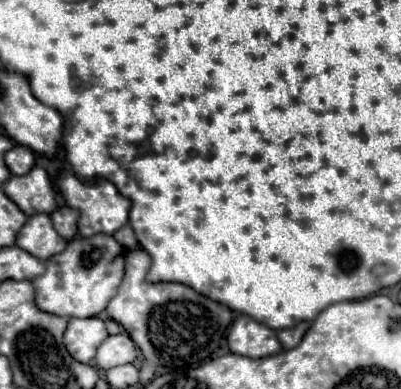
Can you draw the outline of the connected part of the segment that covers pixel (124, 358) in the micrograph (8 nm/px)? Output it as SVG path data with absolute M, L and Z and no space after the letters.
M127 333L107 337L105 343L97 349L97 355L95 355L97 367L103 369L103 371L117 367L117 365L133 363L135 359L137 359L137 345L129 339Z

